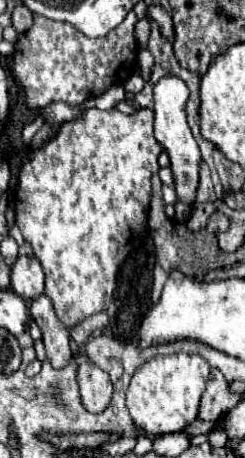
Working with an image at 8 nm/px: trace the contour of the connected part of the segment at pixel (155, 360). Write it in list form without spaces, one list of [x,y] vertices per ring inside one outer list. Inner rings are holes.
[[[196,353],[156,355],[146,361],[132,375],[132,381],[126,391],[126,407],[134,425],[142,427],[152,437],[184,431],[198,415],[198,403],[206,389],[208,375],[208,361]]]

